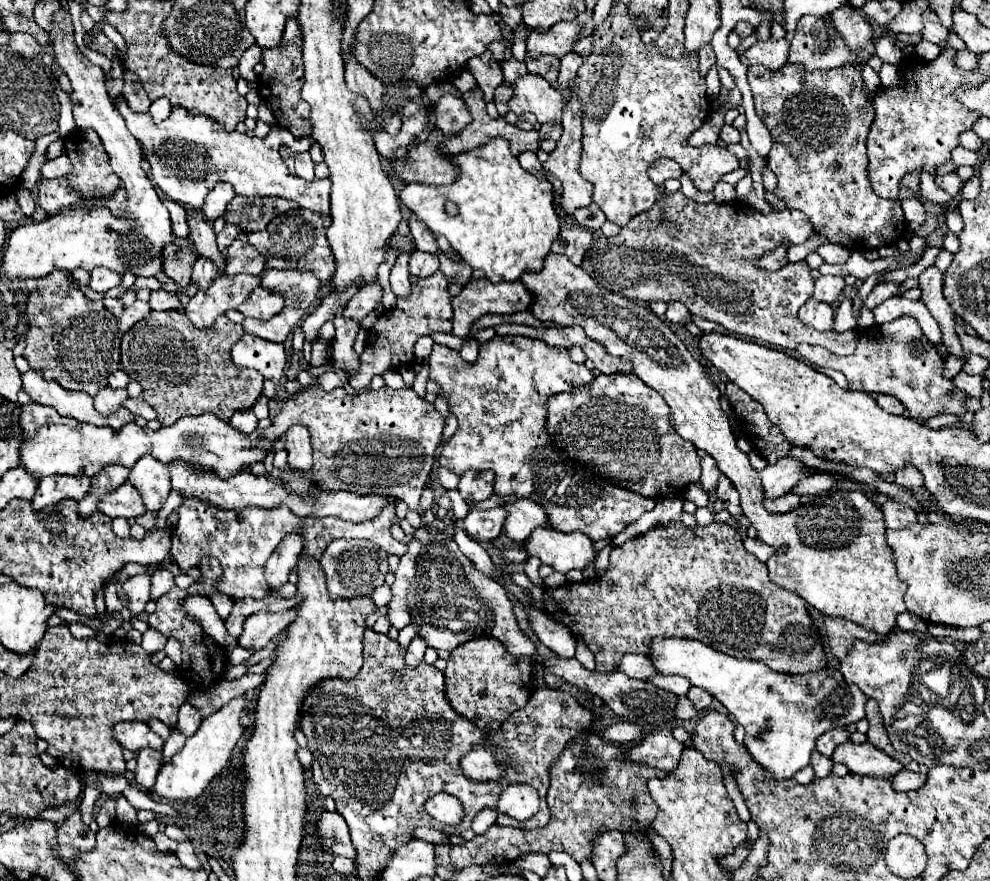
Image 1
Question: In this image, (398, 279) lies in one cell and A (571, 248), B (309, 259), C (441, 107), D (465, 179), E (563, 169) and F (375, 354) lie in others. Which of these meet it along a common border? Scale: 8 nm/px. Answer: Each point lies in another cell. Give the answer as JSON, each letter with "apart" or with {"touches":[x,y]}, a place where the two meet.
{"A":"apart","B":"apart","C":"apart","D":"apart","E":"apart","F":{"touches":[410,289]}}

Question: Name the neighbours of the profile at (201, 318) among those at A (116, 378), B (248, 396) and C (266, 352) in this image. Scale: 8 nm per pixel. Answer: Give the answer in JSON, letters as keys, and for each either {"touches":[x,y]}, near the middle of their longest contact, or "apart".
{"A":"apart","B":{"touches":[196,326]},"C":"apart"}

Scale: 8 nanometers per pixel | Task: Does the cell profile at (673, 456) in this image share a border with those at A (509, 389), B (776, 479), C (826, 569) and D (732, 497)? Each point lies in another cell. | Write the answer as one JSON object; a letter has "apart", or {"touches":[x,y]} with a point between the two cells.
{"A":{"touches":[546,412]},"B":"apart","C":{"touches":[668,407]},"D":"apart"}

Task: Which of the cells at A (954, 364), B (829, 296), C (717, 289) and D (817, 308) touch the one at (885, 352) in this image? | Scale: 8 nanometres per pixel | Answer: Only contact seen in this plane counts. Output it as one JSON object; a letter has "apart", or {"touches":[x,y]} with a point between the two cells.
{"A":{"touches":[942,372]},"B":"apart","C":{"touches":[830,350]},"D":"apart"}

